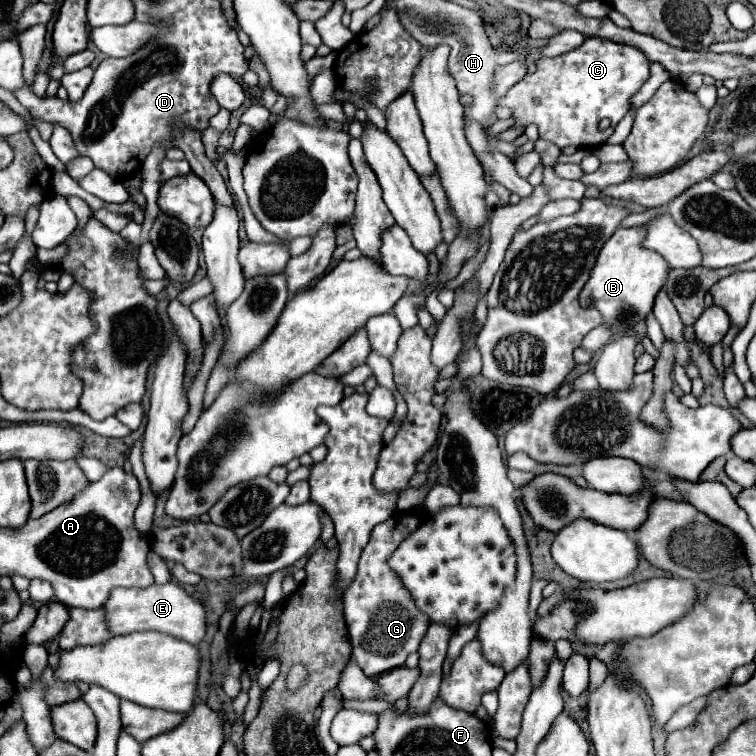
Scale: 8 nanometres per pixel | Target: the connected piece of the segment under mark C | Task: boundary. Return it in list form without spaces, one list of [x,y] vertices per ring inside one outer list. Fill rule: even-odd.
[[[586,38],[586,42],[574,52],[566,52],[554,58],[542,58],[536,62],[536,70],[528,72],[510,92],[502,98],[502,104],[514,110],[516,124],[536,122],[540,136],[564,146],[600,146],[612,136],[616,124],[626,116],[628,100],[650,78],[650,60],[632,46],[608,46],[604,38]],[[608,118],[612,126],[604,132],[598,130],[598,122]]]

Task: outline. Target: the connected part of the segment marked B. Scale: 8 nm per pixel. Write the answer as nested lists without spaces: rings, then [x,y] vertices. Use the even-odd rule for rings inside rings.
[[[644,226],[618,228],[600,250],[596,268],[580,294],[580,304],[594,306],[602,314],[602,322],[612,330],[614,338],[628,334],[652,312],[654,298],[662,290],[668,276],[666,260],[656,250],[642,246],[646,236],[644,230]]]

